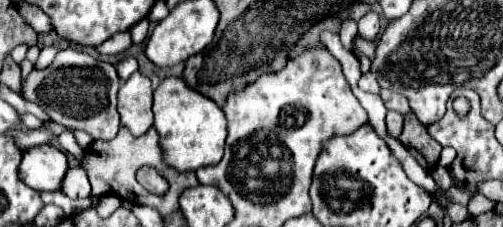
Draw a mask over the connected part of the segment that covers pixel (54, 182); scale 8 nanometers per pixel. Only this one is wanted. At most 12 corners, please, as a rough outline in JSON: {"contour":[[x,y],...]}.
{"contour":[[54,146],[24,152],[20,180],[38,192],[60,192],[66,154]]}

